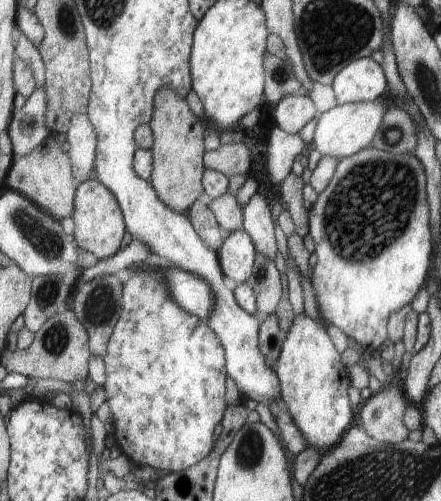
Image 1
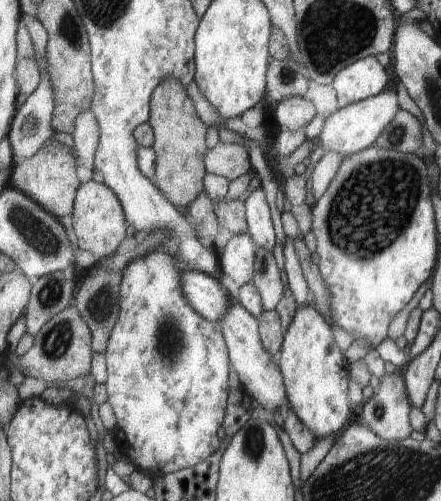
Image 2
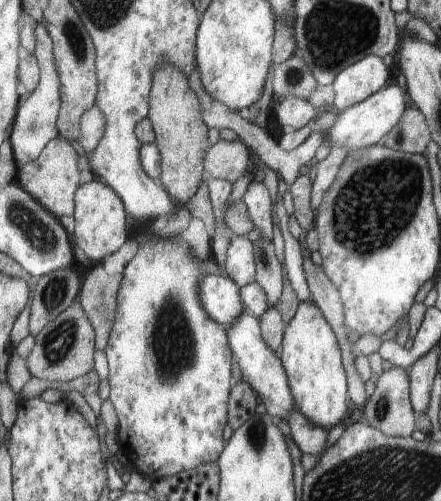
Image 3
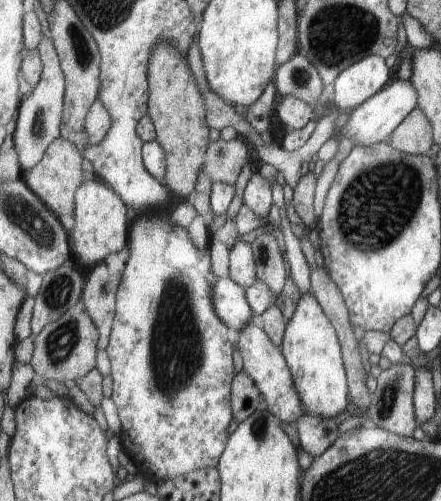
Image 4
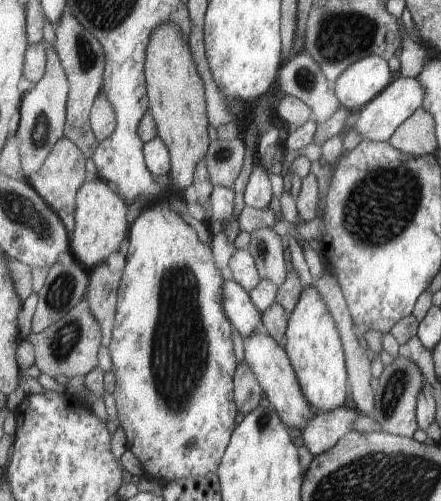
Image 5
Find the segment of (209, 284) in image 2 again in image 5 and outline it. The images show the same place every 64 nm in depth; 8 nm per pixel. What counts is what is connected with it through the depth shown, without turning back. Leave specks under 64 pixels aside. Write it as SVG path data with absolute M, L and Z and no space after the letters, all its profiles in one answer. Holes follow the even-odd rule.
M235 281L222 283L222 305L229 322L242 337L248 337L260 322L260 312L253 306L248 291Z

